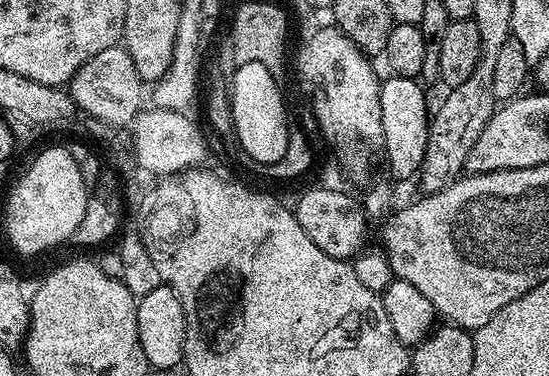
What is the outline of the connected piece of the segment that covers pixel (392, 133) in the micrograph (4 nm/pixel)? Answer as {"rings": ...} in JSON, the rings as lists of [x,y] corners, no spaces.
{"rings":[[[390,76],[390,79],[385,79],[382,82],[382,87],[380,88],[380,116],[382,117],[382,137],[380,139],[381,145],[386,145],[386,162],[390,165],[390,174],[394,178],[399,178],[400,181],[406,182],[415,177],[418,173],[418,169],[424,164],[424,152],[428,148],[428,136],[430,135],[430,119],[431,115],[426,114],[426,94],[422,91],[423,83],[419,81],[418,78],[399,78],[397,76]]]}

